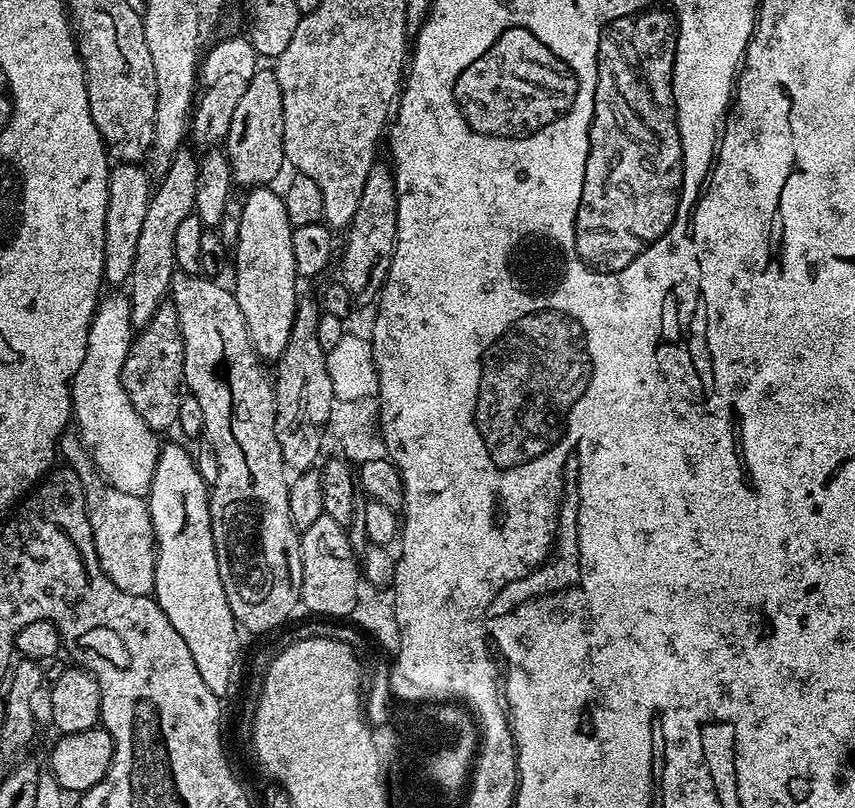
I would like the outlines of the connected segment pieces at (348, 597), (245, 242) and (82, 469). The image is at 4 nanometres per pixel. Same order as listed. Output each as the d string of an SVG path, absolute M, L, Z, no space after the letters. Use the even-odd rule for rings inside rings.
M322 515L314 526L303 529L300 537L300 549L302 550L302 590L300 598L303 607L308 607L310 611L320 618L348 618L354 610L356 595L362 585L362 564L358 559L358 552L352 549L352 540L347 536L345 525L334 522L334 518Z
M261 186L247 193L238 213L240 225L234 259L236 301L257 356L269 362L279 360L286 342L290 342L298 299L294 249L290 247L293 226L286 214L283 195L272 190Z
M69 426L59 438L57 453L63 463L77 475L86 502L86 514L94 534L99 564L111 582L126 594L151 595L155 588L156 534L147 501L138 495L126 494L108 483L93 462L91 449L77 427Z

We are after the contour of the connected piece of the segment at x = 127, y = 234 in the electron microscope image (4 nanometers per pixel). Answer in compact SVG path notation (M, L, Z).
M117 163L108 173L108 209L104 223L104 278L109 285L127 285L134 270L134 253L138 251L138 237L146 218L150 186L148 176L139 163Z

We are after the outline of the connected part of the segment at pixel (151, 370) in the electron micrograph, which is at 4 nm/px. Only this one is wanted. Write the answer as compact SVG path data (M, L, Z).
M171 303L163 304L150 323L135 335L128 356L124 359L120 381L134 410L138 410L142 422L146 422L146 426L150 426L153 432L163 434L168 427L171 429L175 425L180 398L185 395L186 385L184 343L176 310Z

